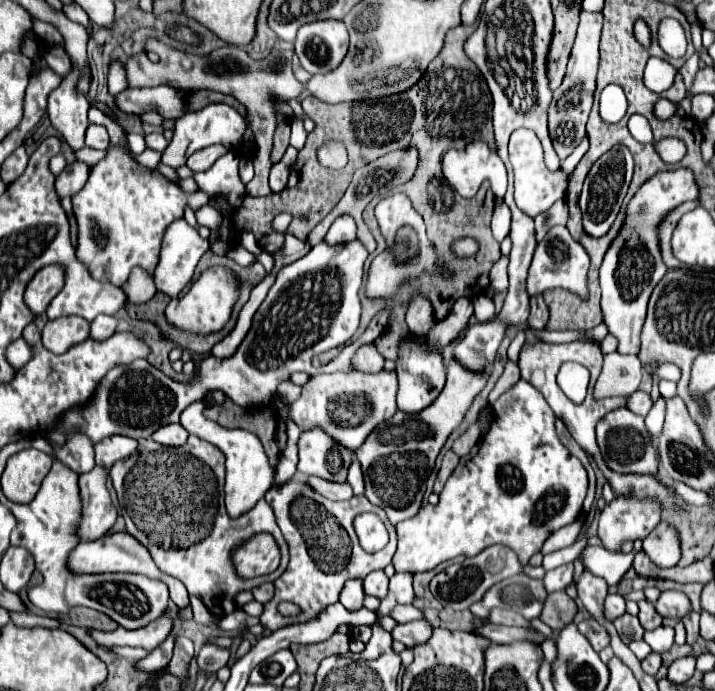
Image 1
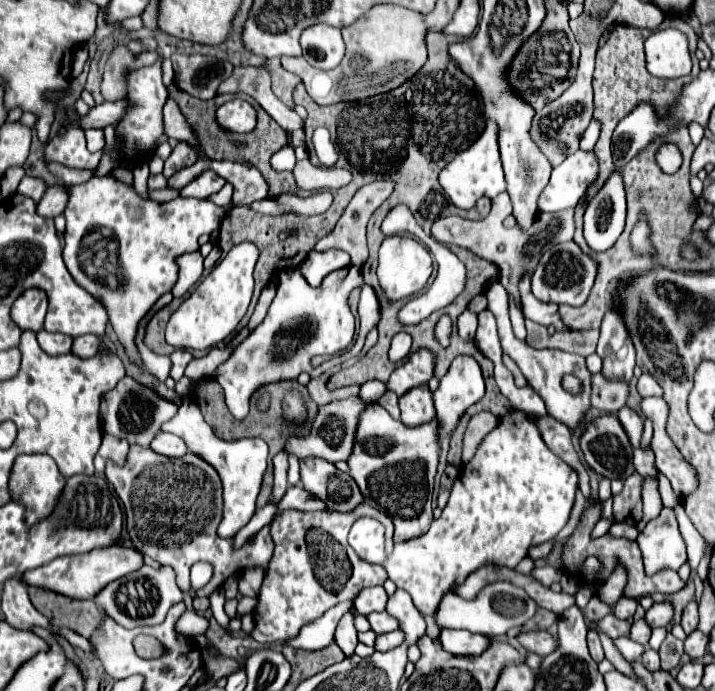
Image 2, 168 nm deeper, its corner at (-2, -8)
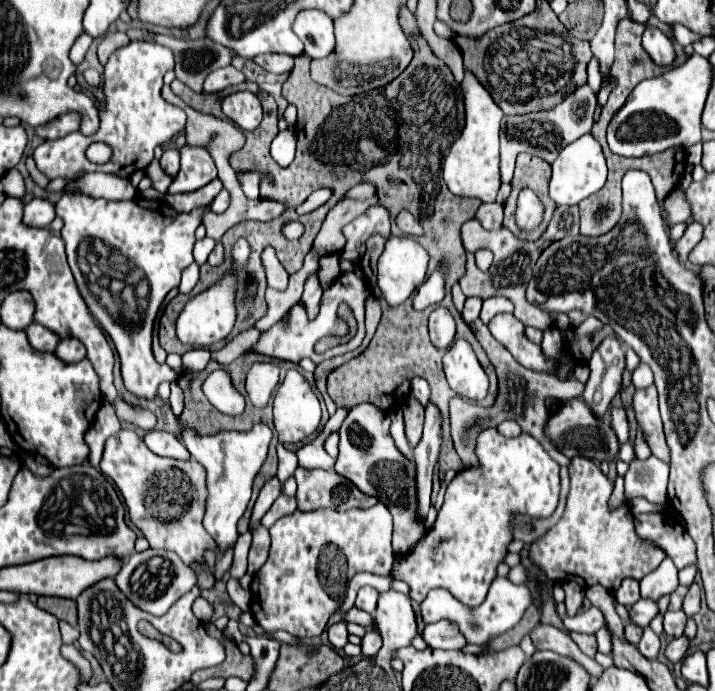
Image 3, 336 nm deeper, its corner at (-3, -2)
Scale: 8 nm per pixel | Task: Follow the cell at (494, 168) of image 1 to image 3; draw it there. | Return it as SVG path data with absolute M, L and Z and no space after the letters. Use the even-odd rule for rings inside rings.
M465 72L465 78L461 82L463 96L465 96L465 128L451 146L449 154L443 162L443 178L449 190L455 196L463 198L479 198L483 202L495 202L497 190L501 186L501 172L499 172L499 132L501 132L501 120L503 112L493 102L491 94L479 84L479 80Z

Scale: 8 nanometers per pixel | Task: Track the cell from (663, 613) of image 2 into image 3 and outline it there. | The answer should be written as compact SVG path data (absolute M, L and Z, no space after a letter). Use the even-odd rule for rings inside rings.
M639 600L637 604L633 604L633 608L629 610L631 622L635 622L637 626L645 628L649 626L649 622L659 614L659 606L655 600Z

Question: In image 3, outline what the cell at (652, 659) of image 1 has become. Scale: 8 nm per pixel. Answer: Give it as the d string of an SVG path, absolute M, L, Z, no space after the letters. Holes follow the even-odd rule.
M647 626L647 628L643 630L643 638L641 638L641 642L637 644L637 648L639 648L639 652L641 652L645 658L655 660L655 658L659 656L659 652L661 652L659 636L657 636L657 634Z

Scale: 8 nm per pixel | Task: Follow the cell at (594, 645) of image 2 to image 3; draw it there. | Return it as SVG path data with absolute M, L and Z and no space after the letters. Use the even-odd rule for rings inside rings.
M571 632L571 638L573 638L575 644L581 648L583 654L595 658L597 648L595 648L595 636L593 636L593 634L577 634L577 632Z

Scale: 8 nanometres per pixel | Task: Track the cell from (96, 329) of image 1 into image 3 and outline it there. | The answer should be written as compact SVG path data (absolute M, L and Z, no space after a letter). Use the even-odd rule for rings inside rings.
M65 338L59 342L55 354L63 360L63 362L79 362L85 358L87 350L83 348L83 342L77 338Z

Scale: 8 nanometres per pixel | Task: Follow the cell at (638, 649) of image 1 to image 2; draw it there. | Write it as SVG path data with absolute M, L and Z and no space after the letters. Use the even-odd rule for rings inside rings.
M622 636L622 638L616 638L616 640L612 640L614 642L614 646L616 646L616 650L628 660L628 662L632 662L634 658L638 658L640 660L640 656L642 656L642 650L644 650L644 646L642 644L638 644L638 642L634 642L634 640L630 640L628 636Z

